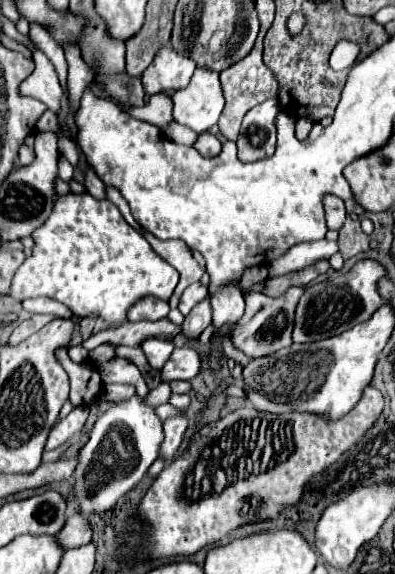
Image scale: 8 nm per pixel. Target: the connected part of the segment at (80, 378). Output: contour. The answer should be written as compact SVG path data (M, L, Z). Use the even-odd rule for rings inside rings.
M66 347L56 349L56 359L62 363L62 367L66 367L66 373L70 373L72 379L72 395L70 395L70 403L74 407L80 405L90 405L94 401L94 397L98 397L100 393L100 373L98 369L88 361L82 363L74 363L68 357Z

